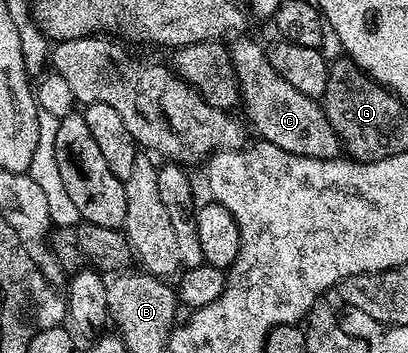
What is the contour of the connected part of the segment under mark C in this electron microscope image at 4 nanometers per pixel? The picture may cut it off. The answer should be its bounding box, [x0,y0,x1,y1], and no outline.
[228,34,340,160]

